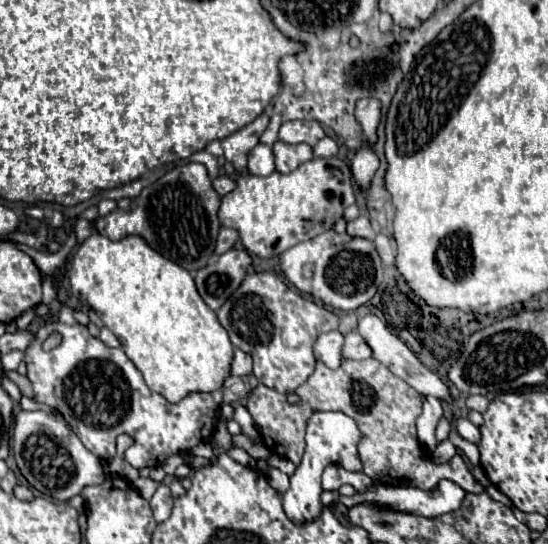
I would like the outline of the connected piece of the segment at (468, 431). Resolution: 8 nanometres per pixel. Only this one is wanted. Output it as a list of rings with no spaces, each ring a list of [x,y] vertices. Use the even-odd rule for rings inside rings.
[[[460,417],[460,419],[456,421],[456,431],[458,431],[464,439],[468,439],[468,441],[472,441],[472,443],[478,443],[478,441],[480,441],[480,431],[478,431],[478,427],[476,427],[470,419],[466,419],[466,417]]]

